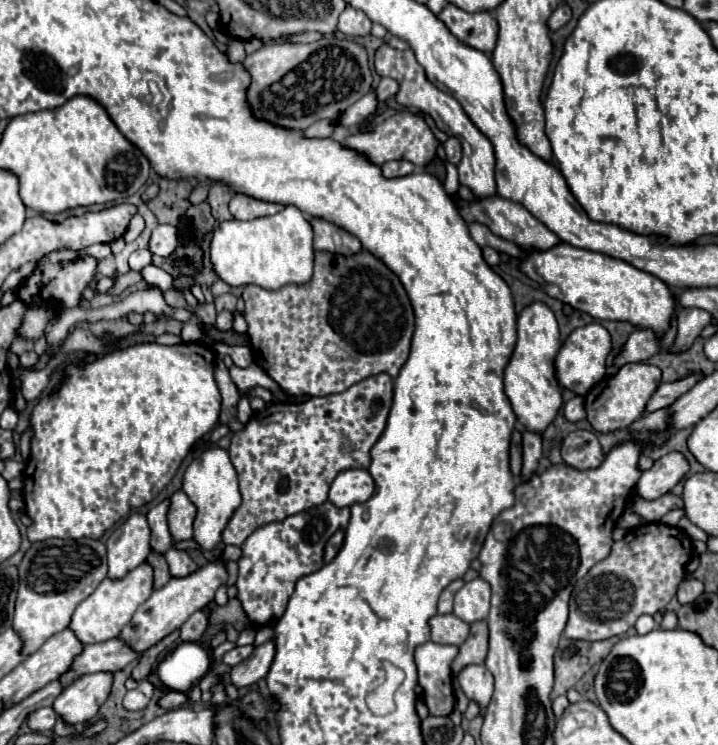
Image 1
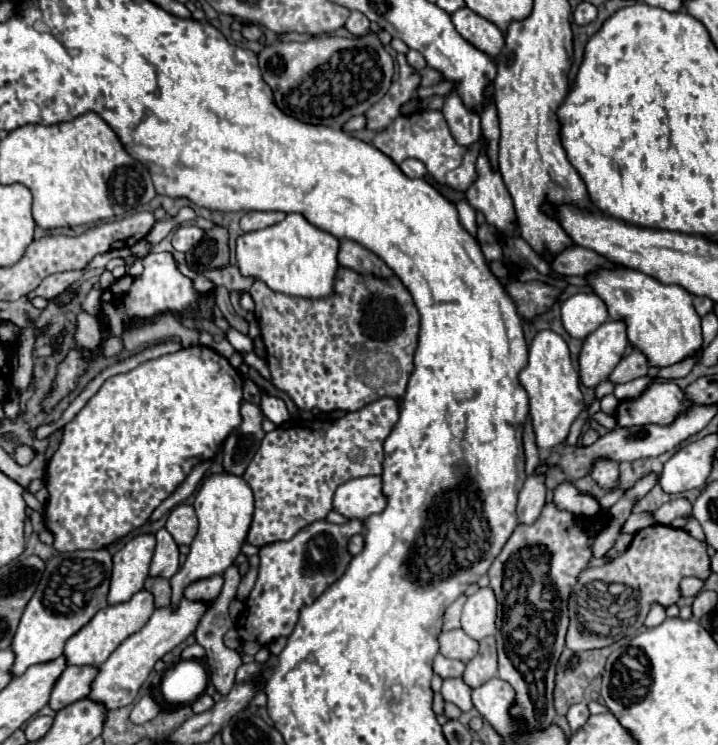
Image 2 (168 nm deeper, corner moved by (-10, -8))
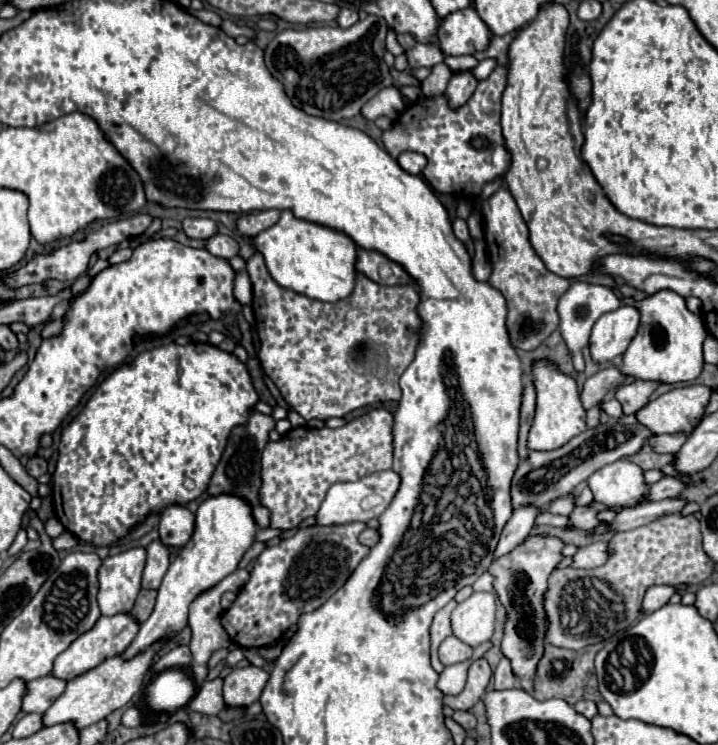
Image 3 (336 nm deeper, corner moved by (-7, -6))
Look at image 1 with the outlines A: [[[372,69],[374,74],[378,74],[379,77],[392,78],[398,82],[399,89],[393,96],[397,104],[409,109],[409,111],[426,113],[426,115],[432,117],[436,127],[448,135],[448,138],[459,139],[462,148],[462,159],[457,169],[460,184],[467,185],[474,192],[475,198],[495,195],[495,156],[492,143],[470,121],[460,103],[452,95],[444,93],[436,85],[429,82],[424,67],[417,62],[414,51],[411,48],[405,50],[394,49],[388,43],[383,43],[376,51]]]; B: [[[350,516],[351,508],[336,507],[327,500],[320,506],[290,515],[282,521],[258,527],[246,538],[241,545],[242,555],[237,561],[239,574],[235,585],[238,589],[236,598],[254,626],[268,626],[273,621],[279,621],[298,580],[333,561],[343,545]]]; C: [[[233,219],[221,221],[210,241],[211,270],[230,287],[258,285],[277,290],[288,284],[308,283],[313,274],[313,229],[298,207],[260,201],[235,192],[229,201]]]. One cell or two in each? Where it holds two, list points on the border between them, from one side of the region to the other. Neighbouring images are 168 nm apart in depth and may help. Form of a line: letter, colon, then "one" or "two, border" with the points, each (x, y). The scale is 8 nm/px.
A: one
B: two, border (343, 531), (341, 529), (338, 530), (323, 546), (322, 560), (325, 563)
C: two, border (285, 206), (271, 215), (257, 216), (248, 220), (233, 218)

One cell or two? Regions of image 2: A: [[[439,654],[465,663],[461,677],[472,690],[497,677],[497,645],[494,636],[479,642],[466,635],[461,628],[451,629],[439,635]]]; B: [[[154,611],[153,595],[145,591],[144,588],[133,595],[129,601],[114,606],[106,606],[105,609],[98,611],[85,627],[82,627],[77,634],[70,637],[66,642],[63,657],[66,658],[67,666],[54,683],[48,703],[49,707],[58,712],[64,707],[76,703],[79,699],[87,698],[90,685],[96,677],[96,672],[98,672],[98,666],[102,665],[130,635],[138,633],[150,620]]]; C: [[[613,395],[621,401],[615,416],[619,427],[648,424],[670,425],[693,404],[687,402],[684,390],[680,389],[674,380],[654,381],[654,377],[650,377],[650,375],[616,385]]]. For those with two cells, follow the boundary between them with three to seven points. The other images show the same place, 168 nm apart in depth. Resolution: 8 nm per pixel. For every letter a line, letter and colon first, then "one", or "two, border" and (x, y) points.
A: two, border (479, 642), (477, 653), (465, 664)
B: two, border (67, 666), (90, 664), (97, 668)
C: two, border (654, 381), (635, 398), (624, 399), (621, 402)

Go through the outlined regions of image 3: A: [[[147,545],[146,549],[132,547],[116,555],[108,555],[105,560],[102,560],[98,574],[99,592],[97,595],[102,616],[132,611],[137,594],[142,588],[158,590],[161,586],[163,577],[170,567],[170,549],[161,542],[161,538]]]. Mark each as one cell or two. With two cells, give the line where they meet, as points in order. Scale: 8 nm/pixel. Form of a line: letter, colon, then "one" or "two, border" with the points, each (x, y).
A: two, border (146, 549), (146, 558), (141, 575), (142, 587)

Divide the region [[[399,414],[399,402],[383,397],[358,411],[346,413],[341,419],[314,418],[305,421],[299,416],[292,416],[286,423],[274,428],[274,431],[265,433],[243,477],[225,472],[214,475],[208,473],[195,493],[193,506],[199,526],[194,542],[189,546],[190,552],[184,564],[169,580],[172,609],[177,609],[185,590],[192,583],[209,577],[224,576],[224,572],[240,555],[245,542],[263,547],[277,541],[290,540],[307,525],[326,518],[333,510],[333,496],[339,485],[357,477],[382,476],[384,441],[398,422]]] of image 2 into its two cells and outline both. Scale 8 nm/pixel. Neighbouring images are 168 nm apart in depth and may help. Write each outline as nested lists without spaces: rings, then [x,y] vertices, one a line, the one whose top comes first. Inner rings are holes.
[[[383,397],[358,411],[346,413],[341,419],[314,418],[312,421],[305,421],[299,416],[292,416],[286,423],[274,428],[274,431],[265,433],[243,476],[253,491],[255,502],[247,542],[252,546],[263,547],[277,541],[290,540],[307,525],[326,518],[333,510],[333,496],[339,485],[357,477],[382,476],[384,441],[398,422],[399,414],[399,402]]]
[[[225,472],[206,475],[195,493],[194,510],[198,518],[198,531],[190,552],[178,572],[170,577],[172,609],[177,609],[184,598],[185,590],[192,583],[209,577],[224,576],[242,551],[251,528],[255,502],[253,491],[243,477]]]

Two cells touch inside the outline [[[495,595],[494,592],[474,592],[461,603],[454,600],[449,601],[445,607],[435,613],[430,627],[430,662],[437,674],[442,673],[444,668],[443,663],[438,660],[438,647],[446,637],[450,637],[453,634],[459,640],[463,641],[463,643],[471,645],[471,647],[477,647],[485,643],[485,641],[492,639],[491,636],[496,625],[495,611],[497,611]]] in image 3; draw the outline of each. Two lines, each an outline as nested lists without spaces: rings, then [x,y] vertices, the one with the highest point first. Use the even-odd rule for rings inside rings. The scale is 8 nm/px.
[[[474,592],[468,599],[458,603],[451,614],[452,634],[471,647],[477,647],[485,641],[491,640],[496,625],[497,603],[495,595],[494,592]]]
[[[452,600],[449,601],[445,607],[439,609],[439,611],[435,613],[433,622],[430,627],[430,662],[431,666],[437,674],[442,673],[444,668],[443,663],[438,660],[438,647],[446,637],[450,637],[453,633],[451,625],[451,614],[457,605],[458,601]]]

